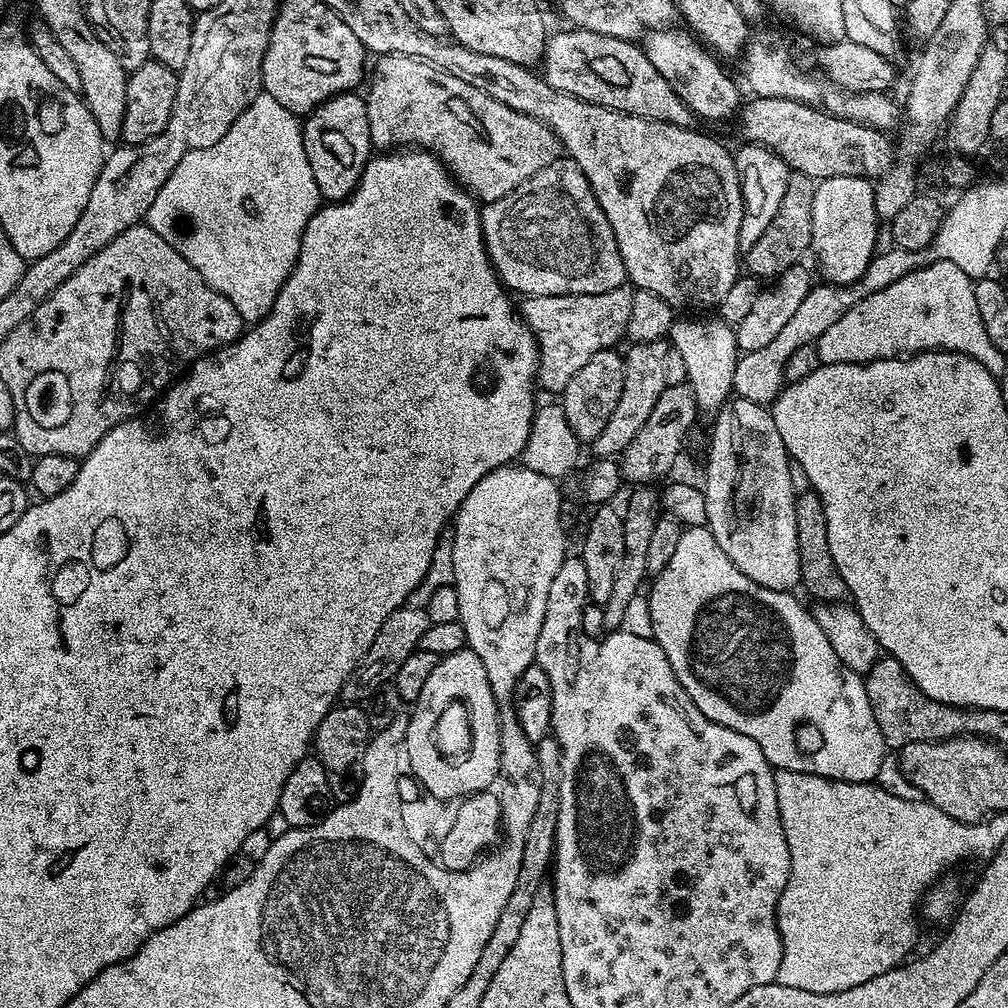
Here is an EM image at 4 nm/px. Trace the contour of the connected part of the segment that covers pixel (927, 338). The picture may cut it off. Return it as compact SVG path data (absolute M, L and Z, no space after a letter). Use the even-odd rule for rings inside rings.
M934 260L930 264L925 264L923 268L915 268L915 270L906 273L902 278L898 278L898 282L890 282L890 286L865 296L853 308L846 310L846 314L842 314L842 318L838 318L838 322L834 322L834 326L830 326L830 330L826 330L826 334L822 334L816 339L814 347L818 358L821 364L868 364L871 360L895 360L905 354L915 353L917 350L959 350L969 356L973 356L979 364L986 366L986 370L990 370L993 376L999 378L1005 375L1006 372L1006 368L1004 368L1006 356L1005 353L998 350L998 346L994 346L994 342L990 342L990 338L986 334L986 326L982 326L982 318L978 314L978 302L974 302L975 289L974 281L966 274L962 274L962 270L958 270L958 266L954 266L954 262Z

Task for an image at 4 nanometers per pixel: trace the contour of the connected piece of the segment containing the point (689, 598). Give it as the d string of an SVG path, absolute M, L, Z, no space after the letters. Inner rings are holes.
M707 526L685 527L678 538L678 546L674 546L674 555L662 571L655 573L652 584L652 593L648 596L648 616L652 619L651 635L658 646L665 651L666 658L672 666L672 672L680 679L681 686L686 694L694 702L698 710L706 718L734 730L738 734L746 734L746 738L754 738L762 750L762 754L768 759L773 769L794 770L795 772L813 772L827 780L841 780L847 784L866 784L877 779L880 767L884 764L884 748L886 741L880 724L876 721L876 711L872 708L870 698L866 694L864 676L850 670L846 666L832 646L830 638L826 638L822 626L818 626L815 615L808 612L795 600L792 592L779 592L778 590L766 590L766 586L758 586L758 582L750 582L730 558L716 544L714 534Z

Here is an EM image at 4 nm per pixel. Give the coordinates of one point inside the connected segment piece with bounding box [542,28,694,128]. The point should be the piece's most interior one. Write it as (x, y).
(614, 73)

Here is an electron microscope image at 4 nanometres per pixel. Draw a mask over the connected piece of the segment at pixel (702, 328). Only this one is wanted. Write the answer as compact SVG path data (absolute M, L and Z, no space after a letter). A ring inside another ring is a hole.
M719 318L713 320L680 320L673 319L670 333L670 344L682 354L686 361L686 381L691 388L696 407L701 413L719 412L723 404L728 403L733 395L732 379L738 359L738 347L733 325L724 323Z

